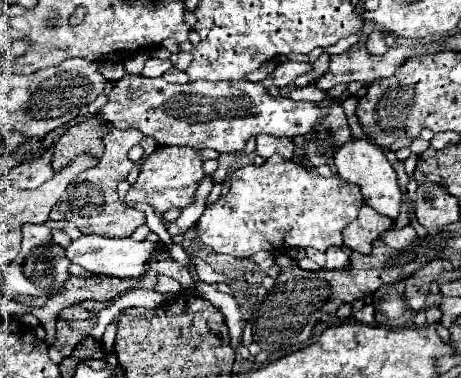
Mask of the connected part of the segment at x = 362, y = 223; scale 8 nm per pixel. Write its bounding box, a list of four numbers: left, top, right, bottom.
[344,205,394,253]

